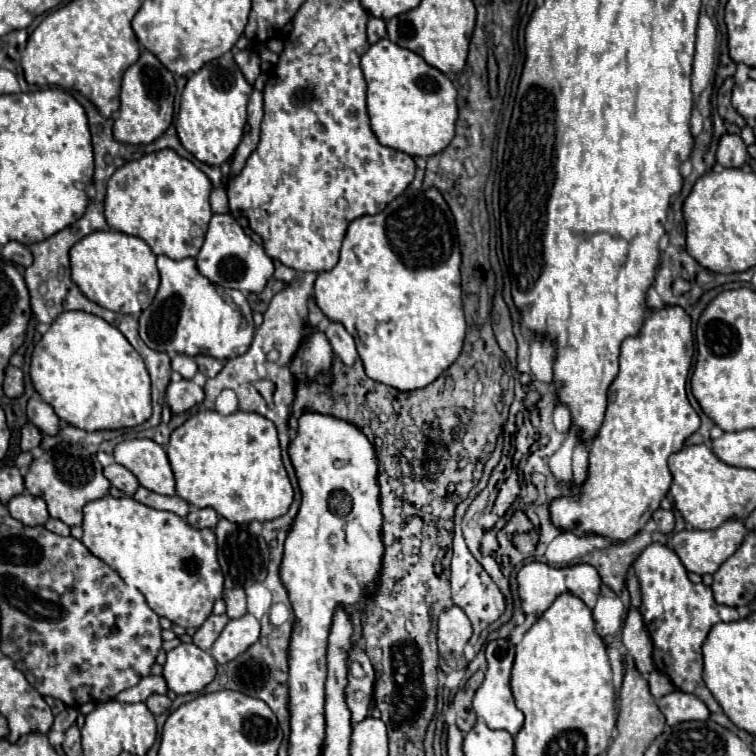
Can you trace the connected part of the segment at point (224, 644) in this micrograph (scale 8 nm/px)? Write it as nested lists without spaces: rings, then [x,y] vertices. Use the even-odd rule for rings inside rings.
[[[252,614],[230,620],[218,640],[214,642],[210,654],[218,664],[228,664],[242,652],[246,652],[260,636],[260,622]]]

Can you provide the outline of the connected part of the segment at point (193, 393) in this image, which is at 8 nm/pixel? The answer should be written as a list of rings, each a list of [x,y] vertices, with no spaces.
[[[192,380],[170,382],[166,390],[166,400],[172,414],[184,414],[204,400],[204,390],[196,386]]]

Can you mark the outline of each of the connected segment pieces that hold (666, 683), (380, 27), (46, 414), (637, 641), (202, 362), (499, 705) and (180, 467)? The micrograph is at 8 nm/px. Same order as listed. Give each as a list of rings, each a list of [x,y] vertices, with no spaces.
[[[652,672],[648,684],[650,684],[650,692],[652,692],[654,698],[662,698],[662,696],[670,694],[672,690],[676,690],[674,684],[670,684],[670,678],[662,676],[660,672]]]
[[[372,16],[368,22],[368,42],[376,44],[382,38],[386,38],[386,22],[382,18]]]
[[[30,400],[28,402],[28,420],[46,436],[56,436],[60,432],[60,418],[54,414],[54,410],[42,402],[42,400]]]
[[[630,608],[626,622],[624,622],[624,630],[622,630],[622,642],[634,662],[634,666],[642,672],[642,674],[650,674],[654,670],[652,664],[652,644],[650,644],[650,636],[646,632],[646,626],[642,622],[642,616],[636,608]]]
[[[196,356],[196,364],[204,376],[214,378],[222,370],[224,360],[214,360],[212,356]]]
[[[498,638],[498,640],[488,642],[488,646],[486,646],[488,670],[486,670],[484,682],[480,684],[480,688],[476,690],[476,696],[474,696],[474,710],[476,710],[478,718],[482,718],[488,728],[502,728],[502,730],[510,732],[512,736],[522,728],[522,722],[524,722],[524,714],[514,706],[514,698],[512,698],[512,690],[510,690],[510,670],[512,670],[512,662],[514,662],[514,652],[516,652],[516,646],[508,638]]]
[[[216,410],[198,412],[172,432],[166,454],[176,476],[176,494],[196,508],[214,508],[222,518],[234,524],[274,520],[278,516],[284,516],[292,504],[294,490],[288,480],[286,468],[282,466],[276,428],[260,414],[242,410],[228,416],[222,416]]]

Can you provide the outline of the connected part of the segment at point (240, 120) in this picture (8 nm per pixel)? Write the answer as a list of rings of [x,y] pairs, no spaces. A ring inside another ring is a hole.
[[[220,56],[202,66],[188,78],[180,98],[174,125],[182,146],[200,162],[206,162],[210,166],[222,166],[224,162],[228,162],[244,136],[246,104],[250,92],[252,86],[246,82],[240,68],[230,56]]]

